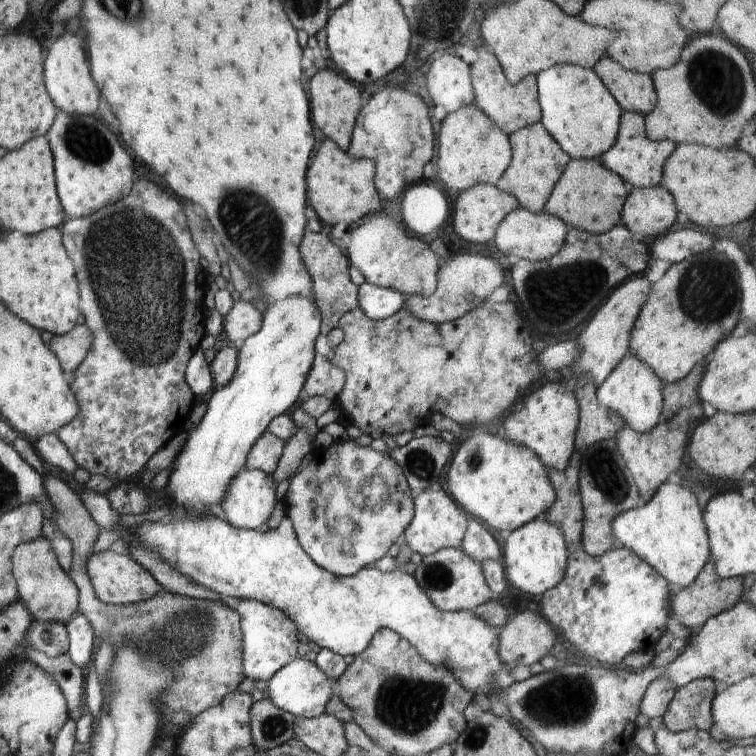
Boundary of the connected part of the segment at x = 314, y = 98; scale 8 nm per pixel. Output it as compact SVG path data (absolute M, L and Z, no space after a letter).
M324 66L320 67L310 80L312 120L328 139L336 142L344 154L348 152L356 117L364 105L365 98L354 81Z

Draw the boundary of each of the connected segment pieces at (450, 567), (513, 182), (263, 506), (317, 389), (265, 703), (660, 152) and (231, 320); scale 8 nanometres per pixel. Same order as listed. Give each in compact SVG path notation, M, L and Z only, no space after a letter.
M441 548L434 554L423 555L413 576L420 588L428 594L432 604L442 611L473 611L494 598L492 590L486 584L481 563L466 556L461 549Z
M541 123L528 125L512 132L510 138L512 162L506 172L500 176L495 184L500 192L512 194L519 202L519 206L533 213L544 213L545 204L562 172L571 161L571 157L552 138L552 135Z
M242 468L228 484L228 490L222 500L222 512L226 520L236 528L257 531L258 527L265 524L272 516L272 510L276 508L278 499L276 496L276 480L266 472Z
M315 353L312 368L304 384L303 395L324 397L332 401L340 396L346 384L344 370L340 370L332 361L320 353Z
M268 696L256 701L250 709L250 741L262 750L270 750L295 736L296 716L276 708Z
M623 111L618 138L601 159L608 170L612 170L632 186L650 188L661 184L664 163L676 145L673 140L650 140L650 137L646 136L645 116L637 112Z
M236 301L223 318L223 337L240 344L262 328L262 312L251 302Z

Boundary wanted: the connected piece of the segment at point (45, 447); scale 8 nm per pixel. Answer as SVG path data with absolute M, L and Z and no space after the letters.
M56 433L44 434L35 442L34 450L39 453L40 458L47 464L60 468L69 475L74 475L77 464L72 460L70 452L56 436Z

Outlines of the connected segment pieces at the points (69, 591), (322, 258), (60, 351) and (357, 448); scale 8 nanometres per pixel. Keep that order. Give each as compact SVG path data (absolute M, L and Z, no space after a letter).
M48 538L18 544L12 553L12 572L17 582L18 600L36 621L67 623L78 610L79 590L69 574L60 566Z
M306 230L300 244L300 254L302 262L312 278L312 288L314 288L314 302L320 310L321 324L320 335L328 336L330 330L338 326L338 320L349 310L359 306L358 290L349 275L349 260L347 255L339 248L337 244L331 241L331 238L321 233L310 232Z
M76 325L68 334L52 336L48 348L60 360L63 372L74 372L80 366L91 349L92 336L86 325Z
M354 440L334 441L328 448L314 447L312 462L295 474L284 497L287 516L304 552L324 570L338 576L354 576L364 567L373 566L388 554L394 542L400 541L414 516L415 493L404 480L402 470L390 453L378 452Z

